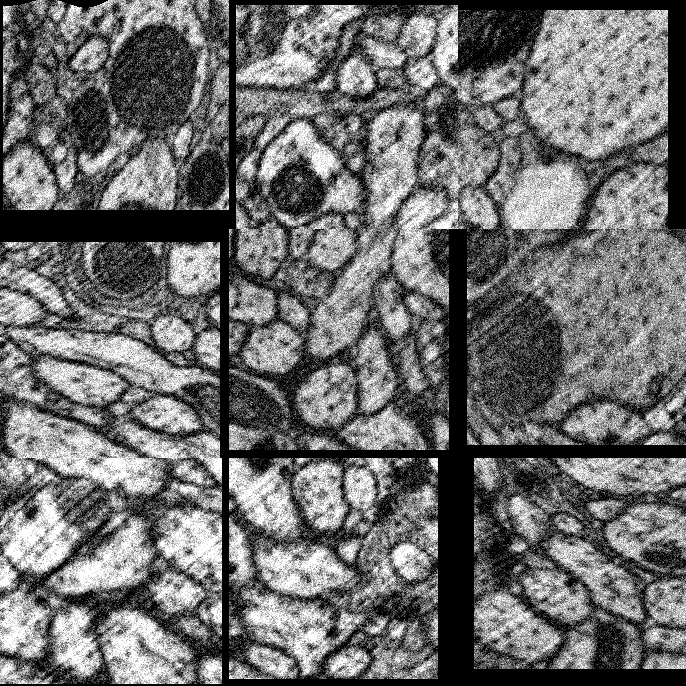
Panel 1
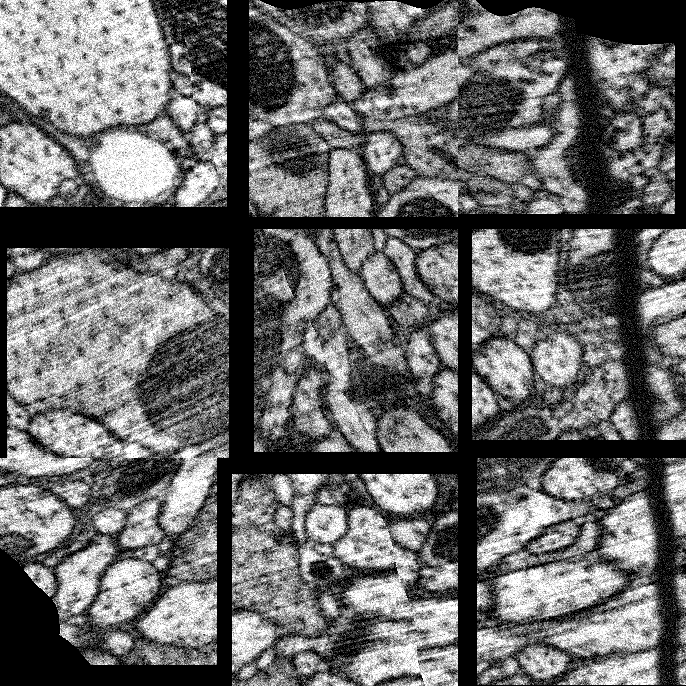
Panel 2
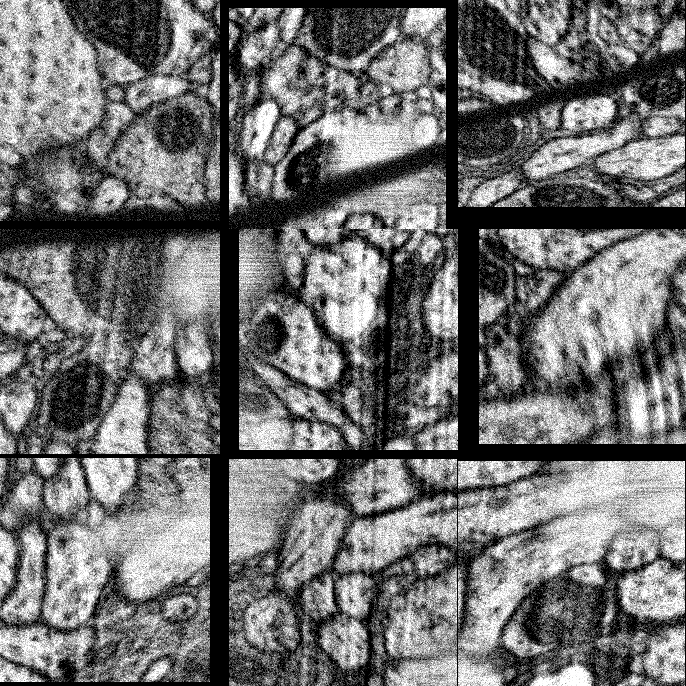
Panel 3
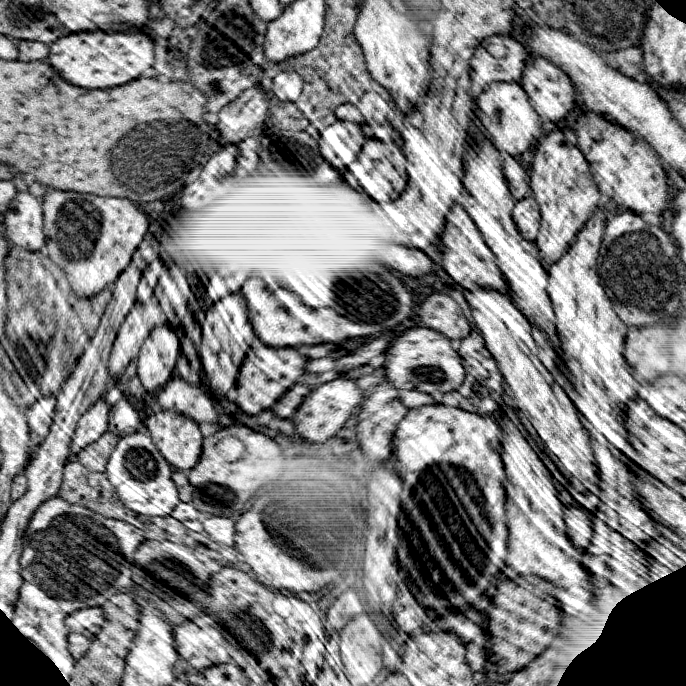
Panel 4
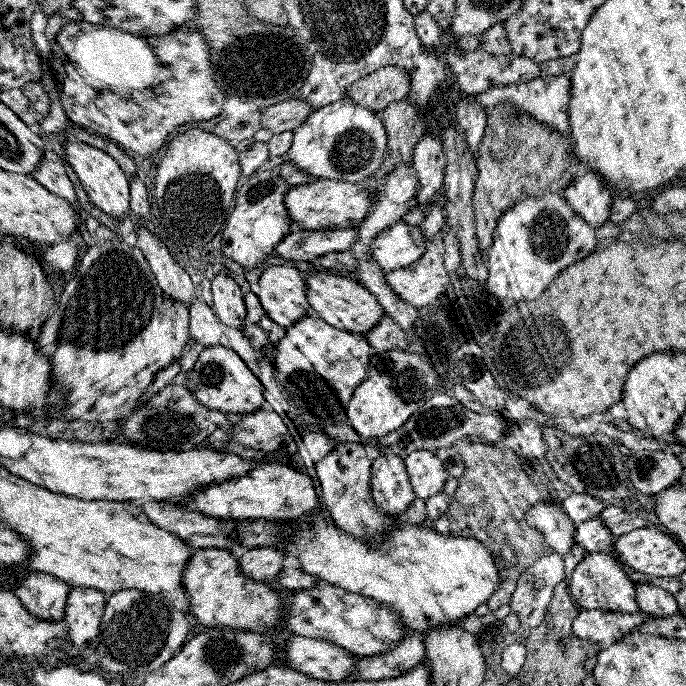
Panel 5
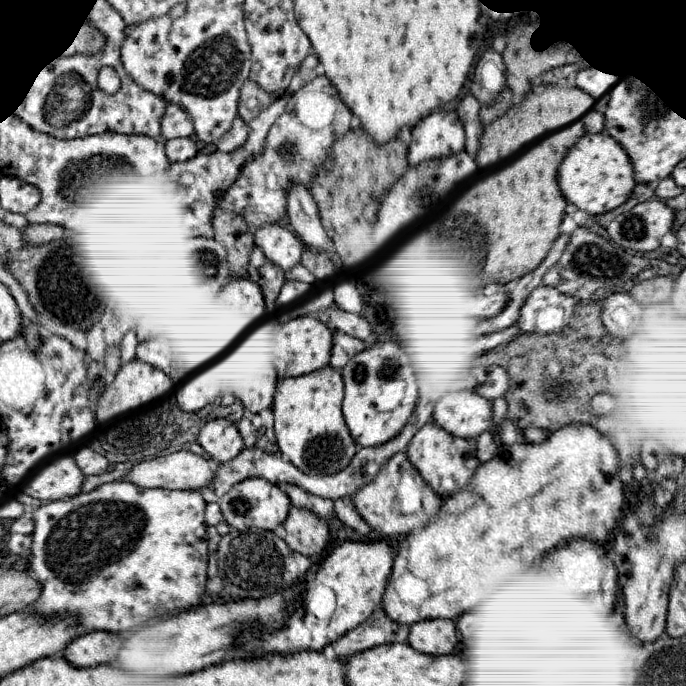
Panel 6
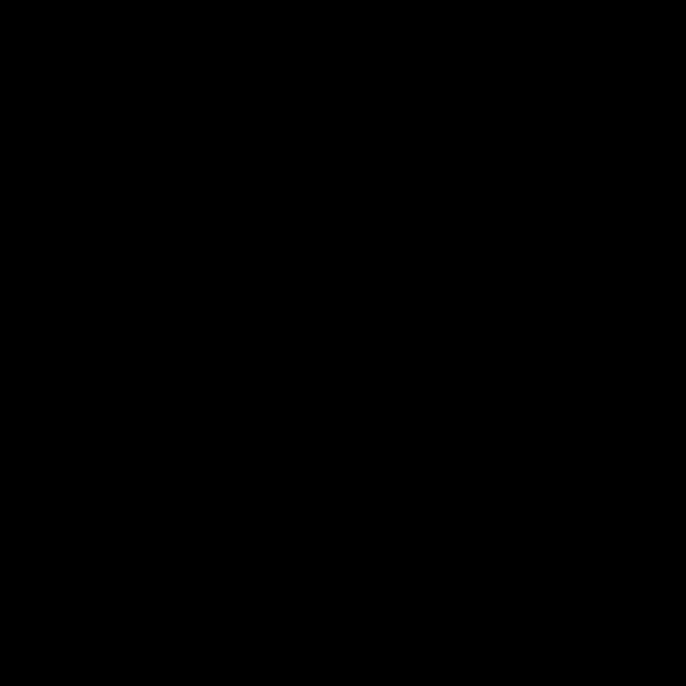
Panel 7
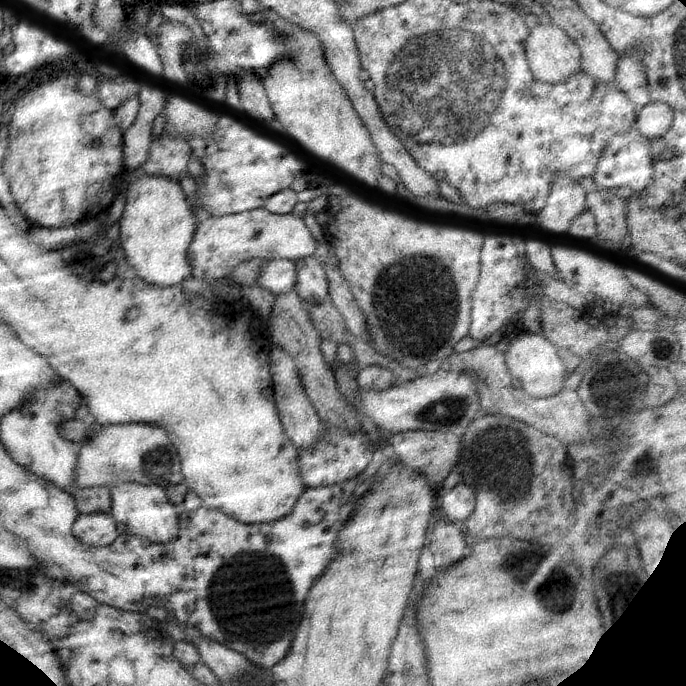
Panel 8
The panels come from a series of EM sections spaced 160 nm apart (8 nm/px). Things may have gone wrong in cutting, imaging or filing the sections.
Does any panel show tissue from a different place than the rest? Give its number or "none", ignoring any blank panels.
8

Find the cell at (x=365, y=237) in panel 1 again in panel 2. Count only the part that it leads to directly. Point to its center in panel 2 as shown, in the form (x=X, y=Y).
(x=363, y=319)

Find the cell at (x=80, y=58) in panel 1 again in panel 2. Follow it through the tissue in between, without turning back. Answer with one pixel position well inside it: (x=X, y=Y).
(x=622, y=134)

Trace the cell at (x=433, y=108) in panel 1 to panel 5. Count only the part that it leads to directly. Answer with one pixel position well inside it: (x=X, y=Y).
(x=514, y=157)

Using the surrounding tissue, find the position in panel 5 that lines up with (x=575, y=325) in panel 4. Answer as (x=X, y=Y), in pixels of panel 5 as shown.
(x=146, y=549)

